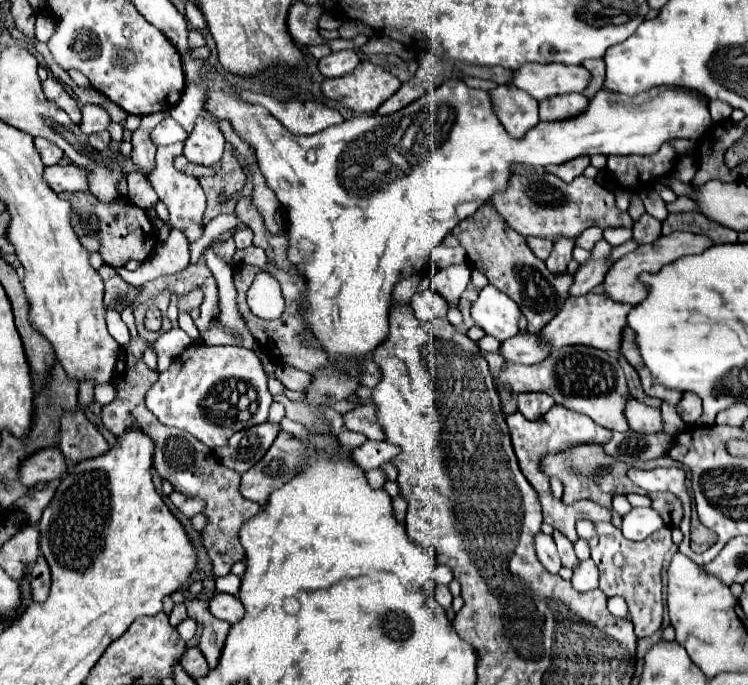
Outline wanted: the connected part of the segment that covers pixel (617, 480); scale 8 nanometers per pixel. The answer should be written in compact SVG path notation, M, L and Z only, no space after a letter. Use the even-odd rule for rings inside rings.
M580 444L576 448L566 450L566 452L546 456L542 460L542 470L550 478L558 476L562 480L562 484L564 484L562 502L564 504L572 504L576 500L588 498L588 500L594 500L594 502L598 502L598 504L612 510L612 496L614 494L630 494L630 492L642 494L642 488L632 484L632 480L628 480L628 476L626 476L630 466L624 464L624 462L614 460L612 456L608 456L604 452L602 444Z

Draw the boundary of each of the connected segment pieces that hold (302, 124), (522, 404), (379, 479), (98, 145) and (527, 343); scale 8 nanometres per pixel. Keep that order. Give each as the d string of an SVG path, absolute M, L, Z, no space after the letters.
M237 90L241 100L264 106L272 112L292 134L318 134L328 126L342 124L344 118L336 108L328 108L318 102L300 102L292 99L285 104L276 102L271 96L263 93Z
M520 394L518 408L528 420L536 420L544 416L554 406L554 400L548 394Z
M374 468L374 470L368 470L366 472L366 480L372 488L382 488L384 482L386 482L386 476L382 472L382 468Z
M104 130L104 132L98 132L98 134L92 134L92 136L90 136L90 146L96 148L96 150L104 150L104 148L108 148L110 140L112 140L112 138L110 138L108 130Z
M516 334L512 340L504 340L500 346L500 354L508 362L516 364L538 364L542 362L548 354L548 342L540 340L538 334Z

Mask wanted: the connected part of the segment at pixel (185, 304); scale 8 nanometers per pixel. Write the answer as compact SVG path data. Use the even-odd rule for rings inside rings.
M192 290L192 292L188 292L188 294L184 294L184 296L180 296L180 298L178 298L178 306L180 306L180 310L190 312L192 308L200 306L200 304L202 304L202 300L204 300L202 290Z

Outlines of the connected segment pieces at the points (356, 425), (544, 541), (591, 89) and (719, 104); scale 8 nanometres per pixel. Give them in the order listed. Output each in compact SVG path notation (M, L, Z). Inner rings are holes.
M366 402L366 404L350 410L348 414L344 414L344 424L352 432L366 434L370 440L386 440L384 430L380 428L380 424L376 420L376 406L370 402Z
M538 532L538 536L534 538L534 548L536 548L536 554L538 554L538 560L542 562L542 566L552 572L552 574L558 574L560 570L560 558L558 558L558 552L556 552L556 544L552 540L552 536L544 534L544 532Z
M586 60L582 64L584 68L588 68L590 76L592 76L592 84L588 84L588 88L582 92L588 100L602 88L602 80L604 80L604 60Z
M712 100L710 102L710 114L712 114L712 120L714 122L722 122L722 120L728 120L730 118L732 108L728 104L724 104L722 100Z

